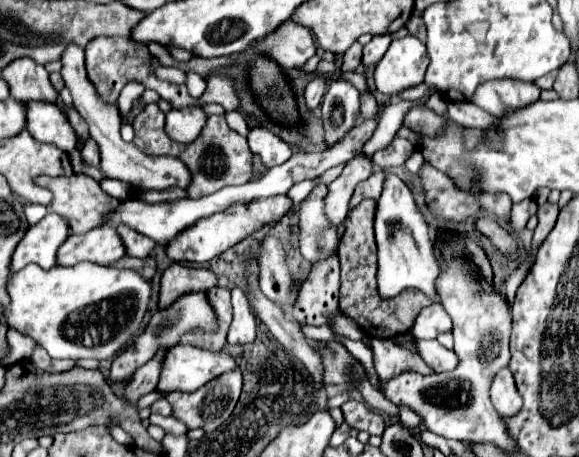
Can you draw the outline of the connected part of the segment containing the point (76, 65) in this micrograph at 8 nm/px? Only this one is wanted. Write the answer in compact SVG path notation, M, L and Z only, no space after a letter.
M68 43L62 57L60 57L60 63L62 63L60 75L72 93L74 105L76 105L78 113L84 117L84 121L90 125L90 137L100 147L100 155L102 155L100 169L106 177L120 179L124 183L130 183L134 187L144 187L144 189L158 189L158 191L170 189L170 187L188 189L188 185L192 183L192 173L178 157L152 157L152 155L146 155L144 151L140 151L134 143L122 141L122 137L120 137L122 119L120 119L118 107L104 105L104 101L100 101L100 97L96 97L96 87L88 81L88 75L86 75L82 47Z

